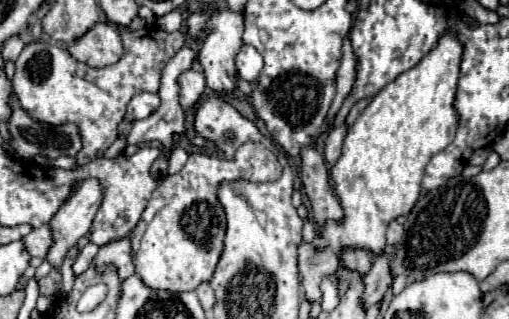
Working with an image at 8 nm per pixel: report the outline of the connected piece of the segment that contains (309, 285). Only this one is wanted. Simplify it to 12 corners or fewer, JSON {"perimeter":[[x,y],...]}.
{"perimeter":[[453,31],[351,125],[345,217],[299,247],[305,297],[347,247],[375,255],[455,137]]}

